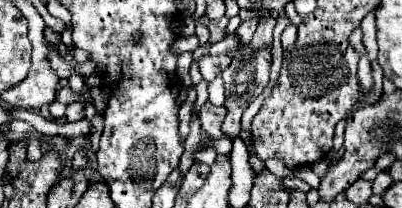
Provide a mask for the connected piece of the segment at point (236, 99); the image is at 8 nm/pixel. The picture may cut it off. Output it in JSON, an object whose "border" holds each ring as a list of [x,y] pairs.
{"border":[[[245,47],[245,49],[239,49],[233,57],[233,63],[221,73],[223,81],[225,81],[225,109],[227,109],[227,115],[221,123],[221,131],[225,137],[229,139],[235,139],[239,137],[239,123],[241,123],[241,115],[243,111],[249,107],[249,103],[263,93],[263,89],[267,87],[269,83],[269,71],[271,71],[271,47],[263,47],[263,49],[251,49],[251,47]]]}

